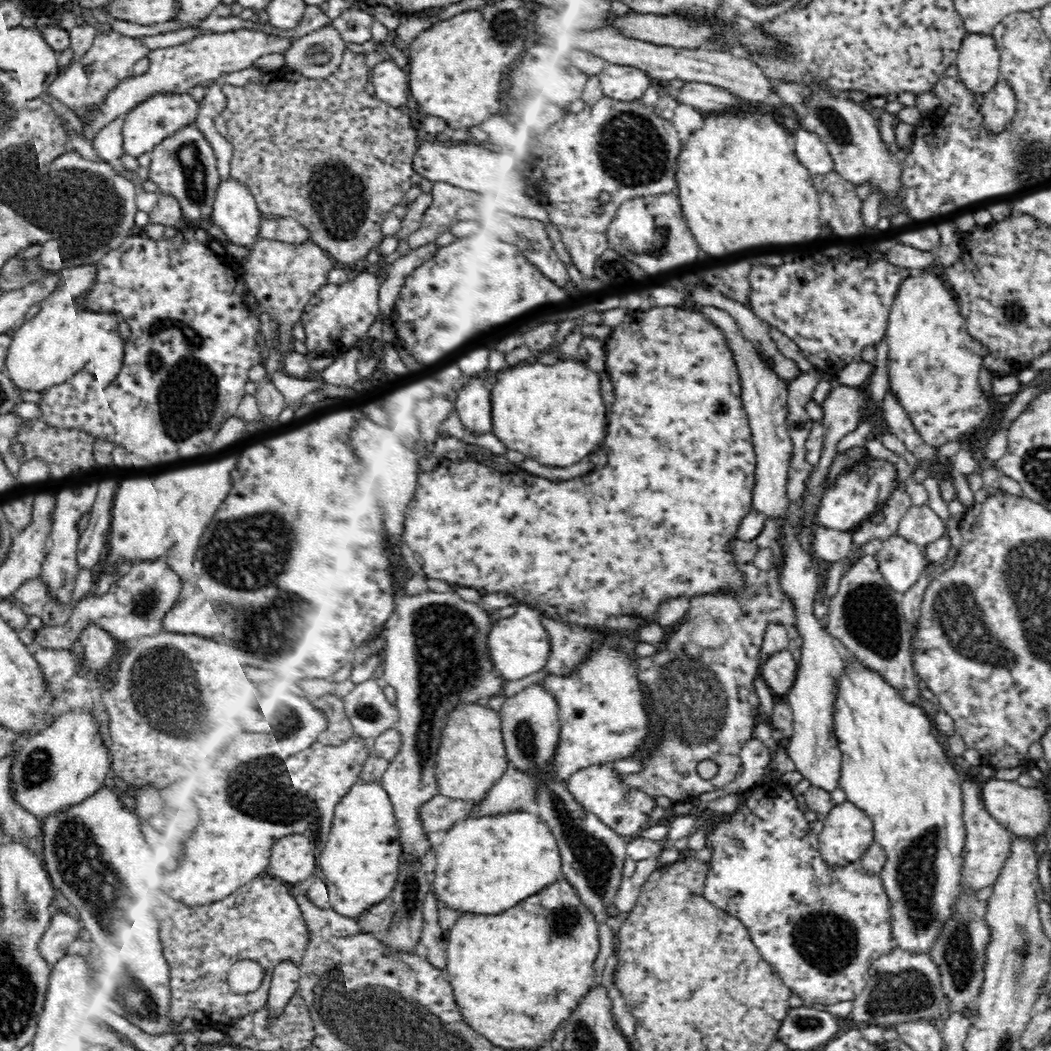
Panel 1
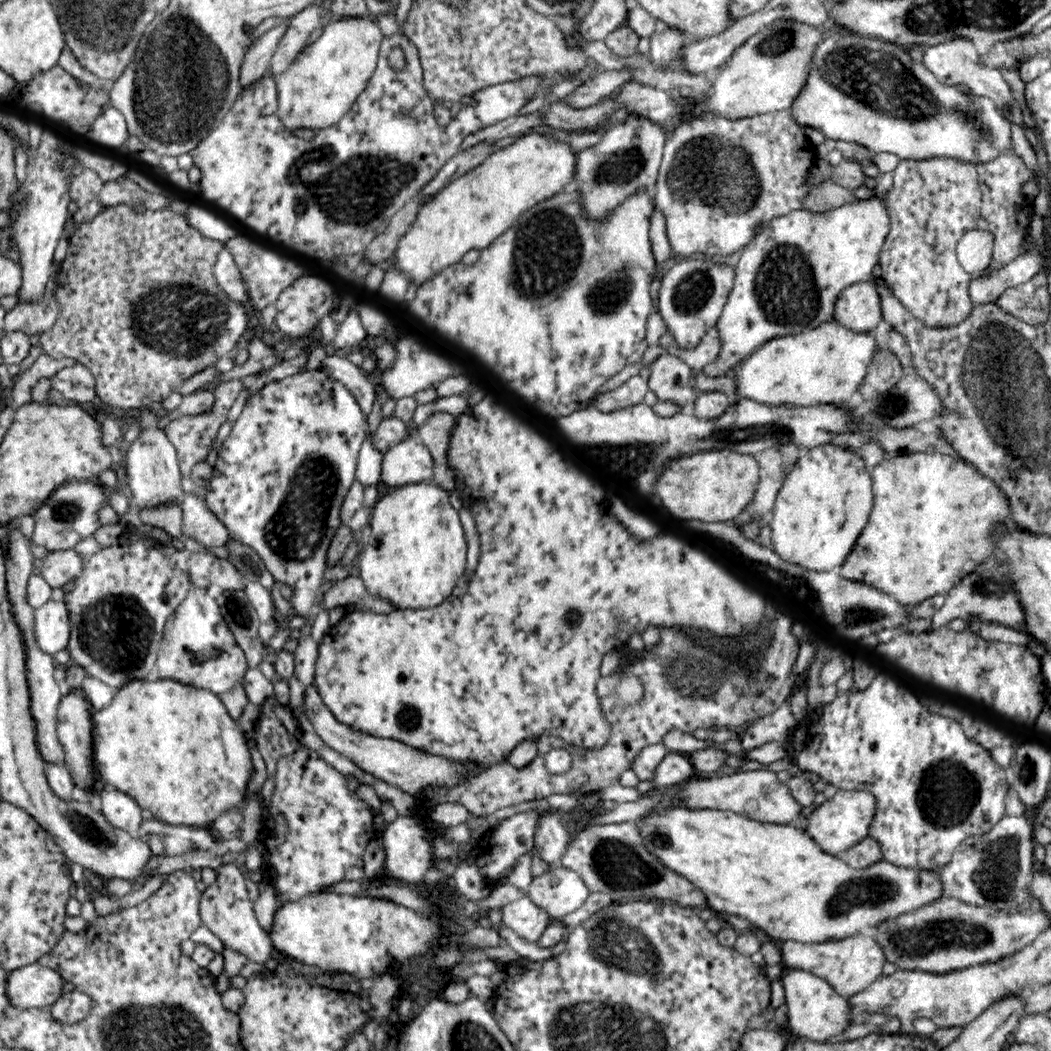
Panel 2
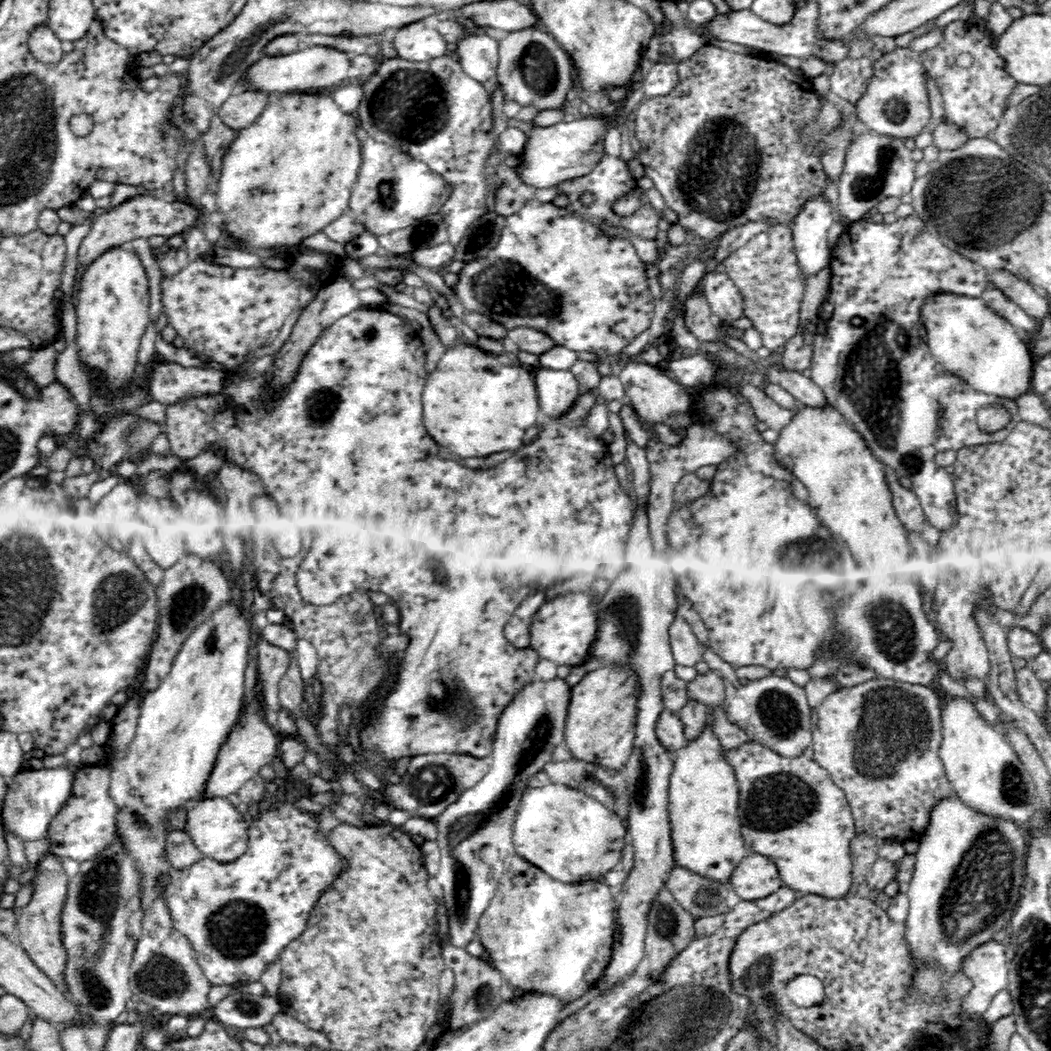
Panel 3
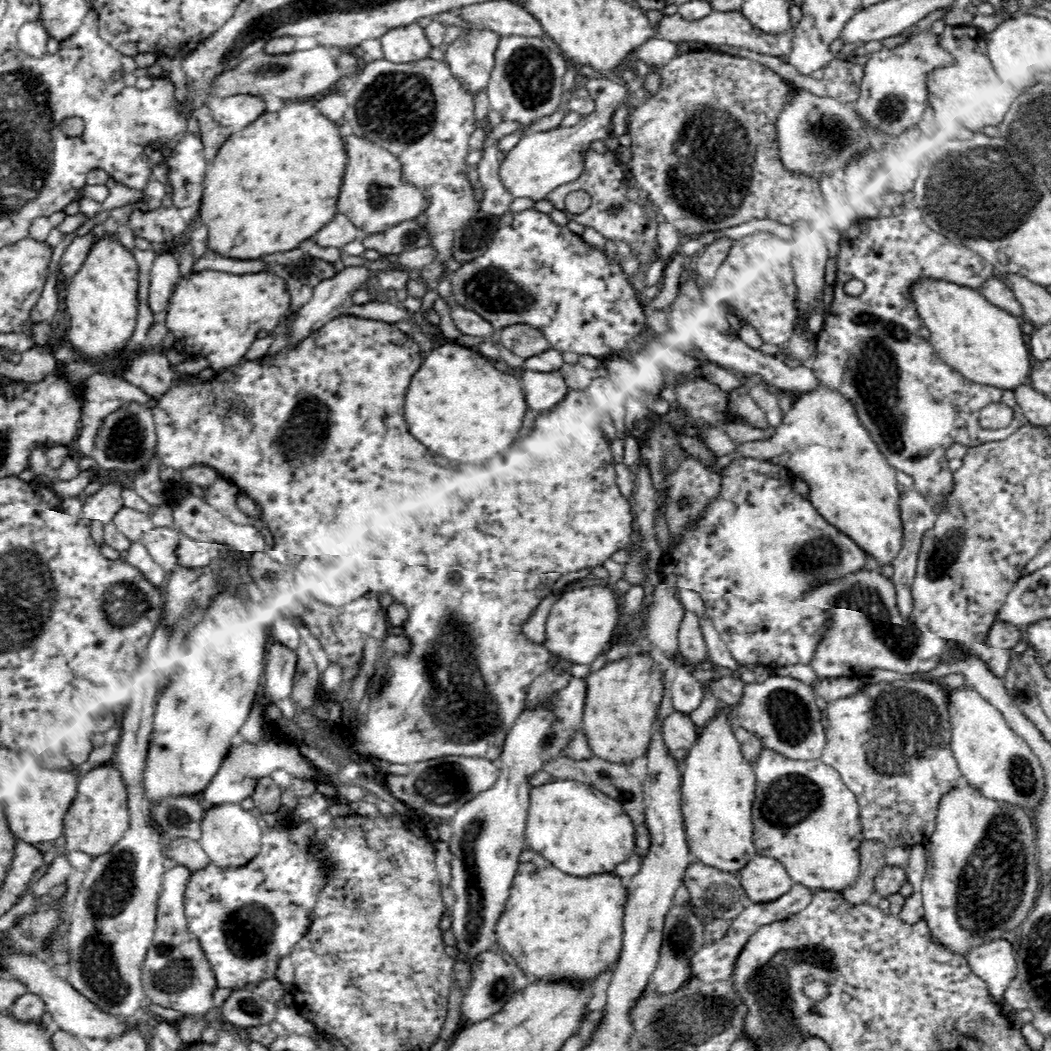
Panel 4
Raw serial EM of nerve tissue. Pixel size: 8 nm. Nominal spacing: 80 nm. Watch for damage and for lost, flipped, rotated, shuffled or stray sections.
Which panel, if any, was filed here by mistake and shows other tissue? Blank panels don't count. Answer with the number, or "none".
none

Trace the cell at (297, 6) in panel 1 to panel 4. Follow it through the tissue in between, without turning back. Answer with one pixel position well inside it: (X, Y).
(773, 13)

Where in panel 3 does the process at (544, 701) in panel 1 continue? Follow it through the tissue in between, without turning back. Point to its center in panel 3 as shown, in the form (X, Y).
(475, 834)

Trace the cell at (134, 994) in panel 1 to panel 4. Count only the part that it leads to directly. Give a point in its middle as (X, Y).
(981, 878)

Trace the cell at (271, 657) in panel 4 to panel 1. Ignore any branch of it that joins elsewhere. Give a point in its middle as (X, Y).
(777, 669)

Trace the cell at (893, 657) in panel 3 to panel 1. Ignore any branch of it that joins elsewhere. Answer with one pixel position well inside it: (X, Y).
(133, 606)

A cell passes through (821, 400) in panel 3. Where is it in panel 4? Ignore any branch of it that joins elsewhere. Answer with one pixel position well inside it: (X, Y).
(720, 350)

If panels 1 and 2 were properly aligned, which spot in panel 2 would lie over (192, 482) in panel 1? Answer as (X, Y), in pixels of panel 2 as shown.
(479, 205)

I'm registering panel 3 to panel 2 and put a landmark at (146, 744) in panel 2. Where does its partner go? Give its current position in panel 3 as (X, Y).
(302, 136)

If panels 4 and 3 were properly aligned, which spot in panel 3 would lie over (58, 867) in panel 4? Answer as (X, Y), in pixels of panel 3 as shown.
(48, 868)

